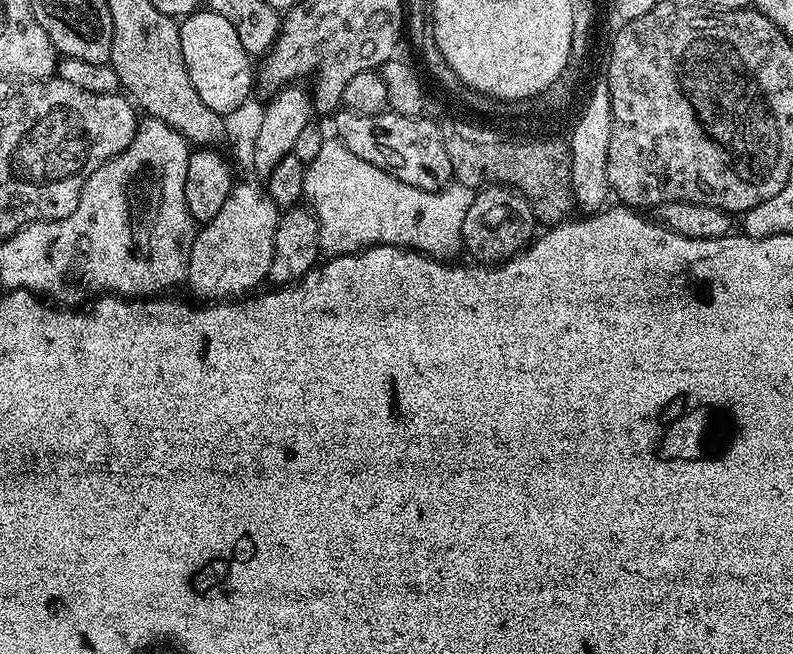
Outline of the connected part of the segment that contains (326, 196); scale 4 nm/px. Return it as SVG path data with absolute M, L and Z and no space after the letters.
M326 138L318 158L305 167L304 195L316 214L318 238L325 253L349 256L376 244L392 244L447 261L461 251L462 222L474 192L455 182L436 192L418 190L418 186L410 186L358 158L340 139Z

